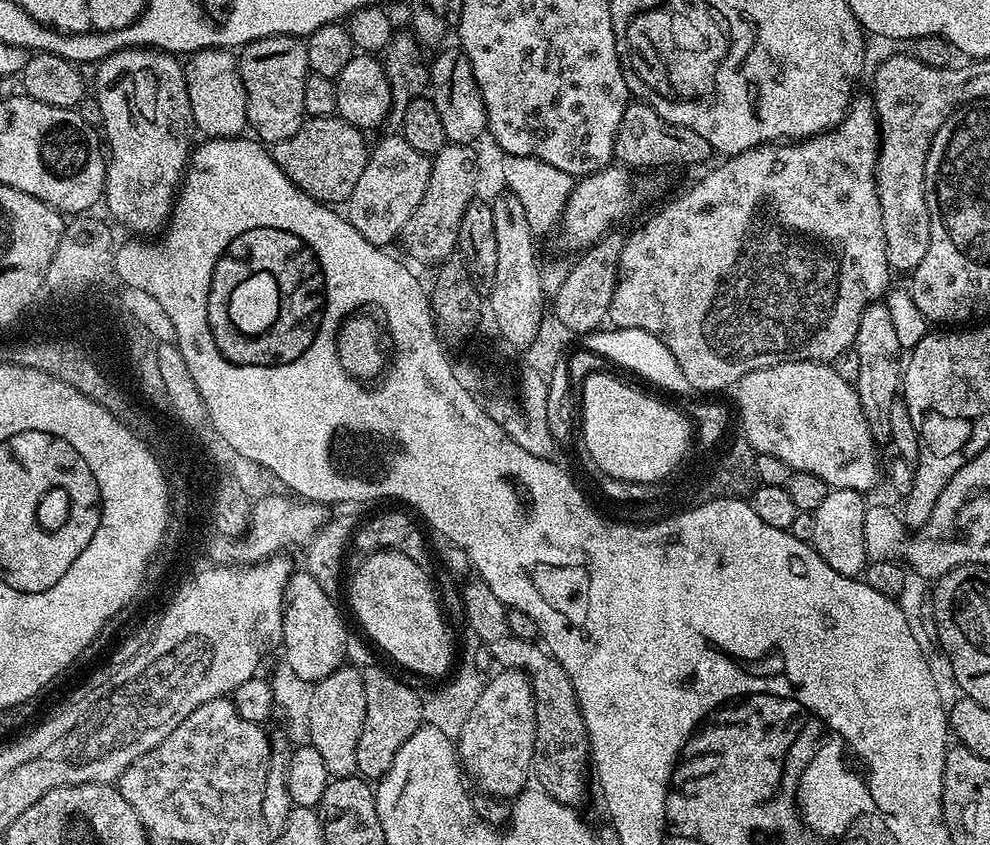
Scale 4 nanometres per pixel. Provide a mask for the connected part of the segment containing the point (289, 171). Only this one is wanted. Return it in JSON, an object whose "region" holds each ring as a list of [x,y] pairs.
{"region":[[[314,116],[305,119],[304,125],[290,138],[271,145],[274,162],[307,196],[329,206],[343,205],[354,194],[366,162],[370,144],[364,141],[365,133],[346,122],[341,116]]]}

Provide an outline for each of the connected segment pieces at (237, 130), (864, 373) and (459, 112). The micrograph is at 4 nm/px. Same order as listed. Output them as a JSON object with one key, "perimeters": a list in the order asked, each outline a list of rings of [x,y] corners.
{"perimeters":[[[[199,48],[183,65],[193,125],[208,138],[241,135],[248,128],[248,111],[237,53],[226,48]]],[[[887,303],[868,304],[866,310],[862,310],[854,350],[858,354],[858,378],[854,385],[858,402],[862,402],[862,414],[866,414],[870,434],[876,439],[877,445],[884,446],[891,438],[890,406],[902,388],[902,349]]],[[[459,47],[447,48],[437,51],[433,55],[437,55],[436,57],[431,57],[428,69],[430,98],[438,110],[438,115],[442,117],[442,127],[446,130],[448,141],[472,146],[481,135],[488,132],[486,102],[482,98],[482,90],[478,90],[470,58],[466,58],[466,54]]]]}

